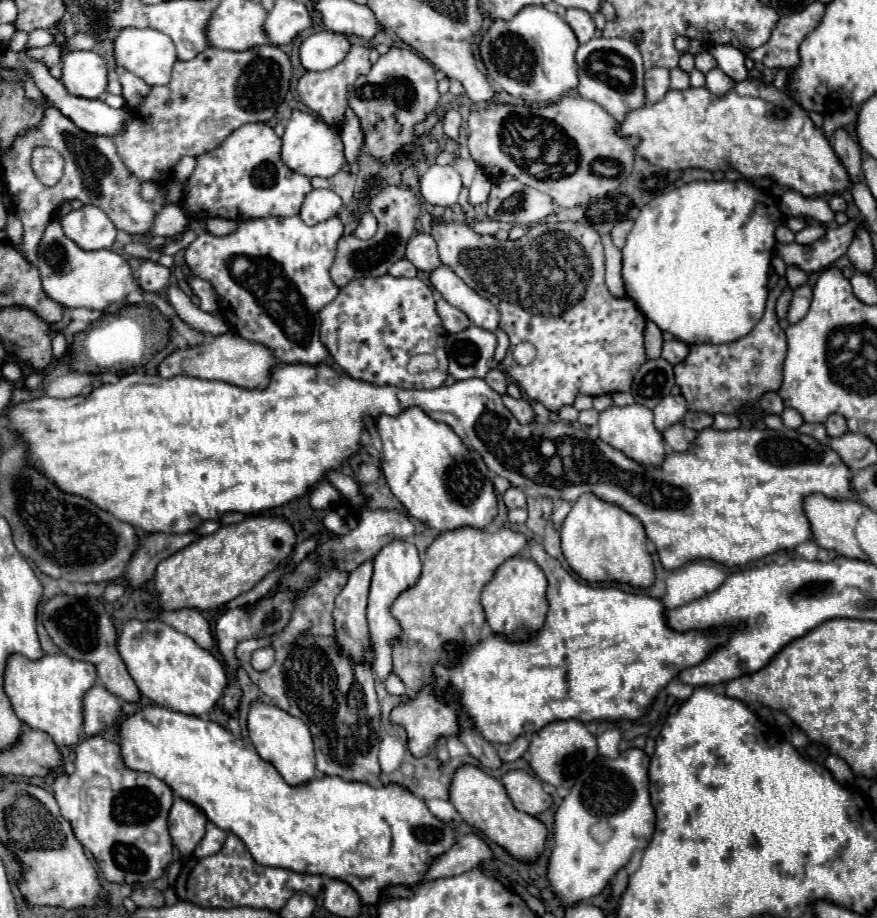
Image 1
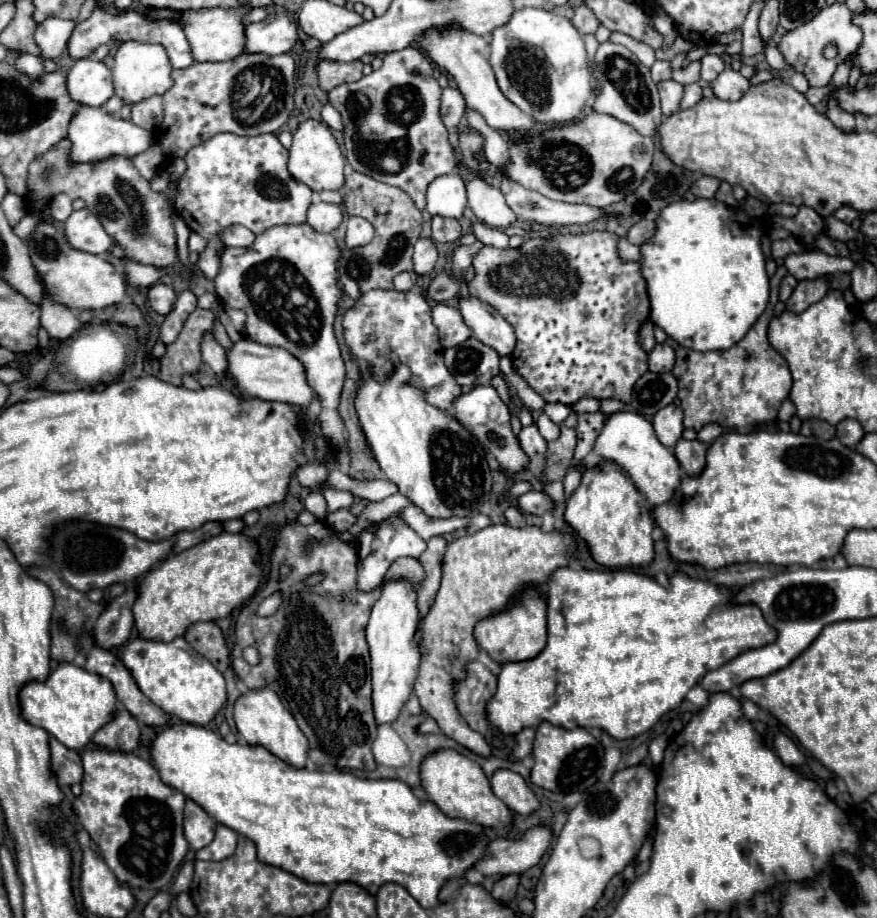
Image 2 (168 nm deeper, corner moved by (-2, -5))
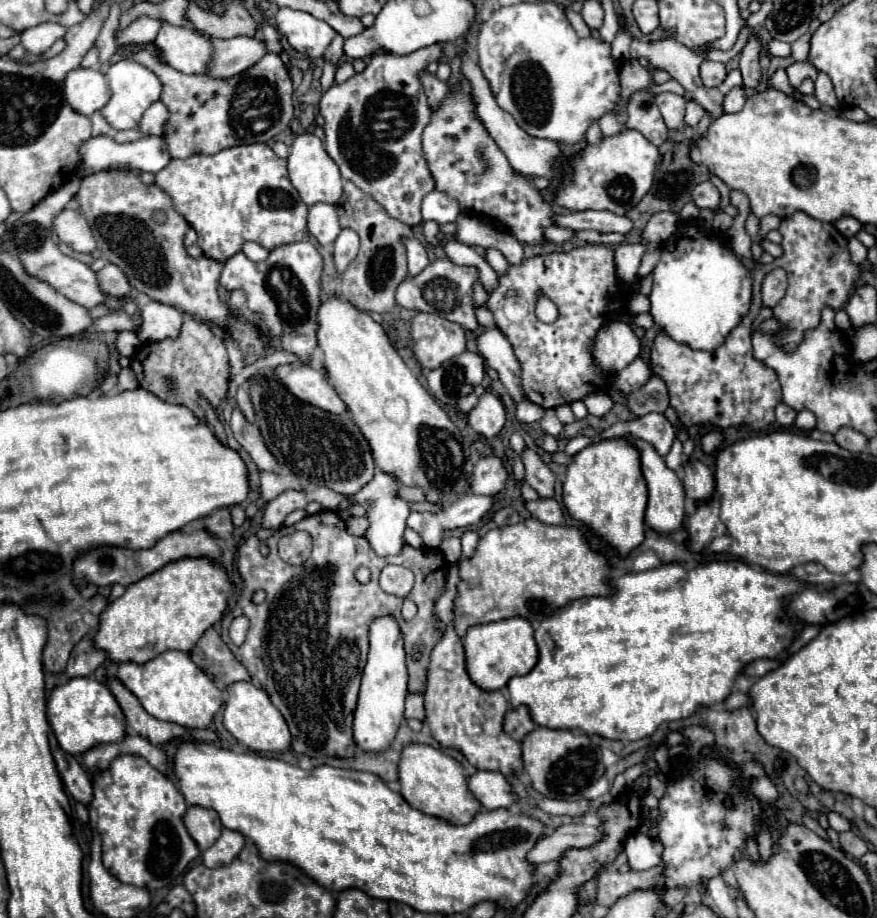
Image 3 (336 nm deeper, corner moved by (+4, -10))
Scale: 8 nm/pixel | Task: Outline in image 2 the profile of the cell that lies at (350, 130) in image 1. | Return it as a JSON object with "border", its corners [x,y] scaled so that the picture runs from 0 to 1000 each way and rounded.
{"border":[[[375,112],[368,117],[366,127],[368,127],[368,132],[371,132],[375,138],[380,138],[380,141],[384,141],[384,143],[391,141],[391,134],[389,134],[389,125],[387,125],[387,121],[384,121],[382,117],[377,117]]]}

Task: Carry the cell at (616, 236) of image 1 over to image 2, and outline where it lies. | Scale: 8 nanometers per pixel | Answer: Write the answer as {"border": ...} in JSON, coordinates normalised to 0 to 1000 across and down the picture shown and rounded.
{"border":[[[729,241],[719,247],[715,260],[724,267],[731,267],[733,263],[738,263],[742,256],[747,254],[747,241]]]}

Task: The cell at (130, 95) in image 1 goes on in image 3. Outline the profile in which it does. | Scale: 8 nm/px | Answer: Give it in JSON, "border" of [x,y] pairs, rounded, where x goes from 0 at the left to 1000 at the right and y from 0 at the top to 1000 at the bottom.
{"border":[[[177,111],[177,113],[172,113],[172,115],[165,120],[165,124],[163,124],[161,133],[158,133],[158,142],[161,142],[161,146],[184,148],[190,129],[193,129],[193,120],[188,118],[186,111]]]}

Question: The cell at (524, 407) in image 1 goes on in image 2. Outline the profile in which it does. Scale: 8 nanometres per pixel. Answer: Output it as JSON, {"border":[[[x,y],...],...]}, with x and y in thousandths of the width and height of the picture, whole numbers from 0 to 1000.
{"border":[[[612,463],[596,465],[592,472],[592,485],[599,491],[603,504],[603,513],[612,513],[621,507],[621,496],[624,496],[624,480],[617,476]]]}

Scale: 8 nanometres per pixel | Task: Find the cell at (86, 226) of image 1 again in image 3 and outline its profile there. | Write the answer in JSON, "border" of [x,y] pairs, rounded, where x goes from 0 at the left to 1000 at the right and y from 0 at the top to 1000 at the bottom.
{"border":[[[70,229],[60,240],[60,251],[67,261],[79,266],[86,275],[104,277],[111,270],[106,253],[90,229]]]}

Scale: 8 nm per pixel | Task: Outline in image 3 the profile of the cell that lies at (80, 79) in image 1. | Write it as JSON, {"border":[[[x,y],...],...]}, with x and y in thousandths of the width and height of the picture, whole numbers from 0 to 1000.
{"border":[[[86,74],[74,85],[74,107],[83,120],[104,126],[124,111],[124,94],[113,76]]]}

